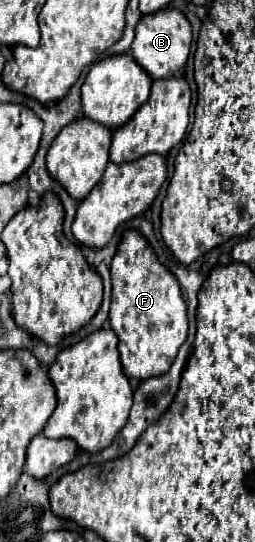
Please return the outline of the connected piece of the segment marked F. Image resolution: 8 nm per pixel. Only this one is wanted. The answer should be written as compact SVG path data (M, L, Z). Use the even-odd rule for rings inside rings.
M126 230L110 264L112 306L110 324L118 336L124 374L146 380L170 370L178 348L186 342L186 300L176 276L158 262L154 250L138 230Z

